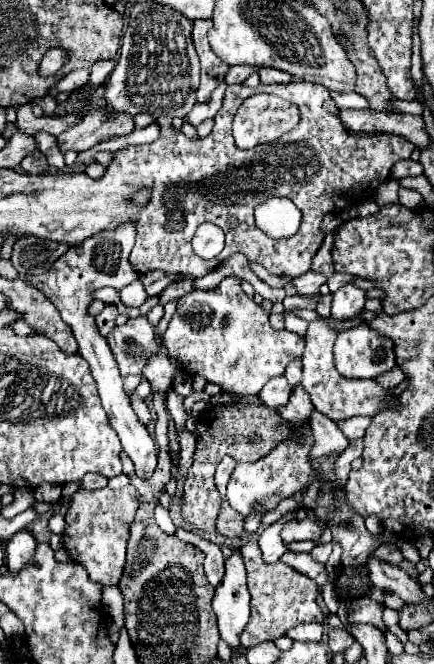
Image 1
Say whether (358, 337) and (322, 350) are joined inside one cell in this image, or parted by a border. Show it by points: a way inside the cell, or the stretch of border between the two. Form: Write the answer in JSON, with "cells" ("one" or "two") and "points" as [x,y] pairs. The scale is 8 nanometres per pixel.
{"cells":"two","points":[[337,334],[333,346],[335,370],[338,371],[338,373],[343,378],[346,379],[375,379]]}

